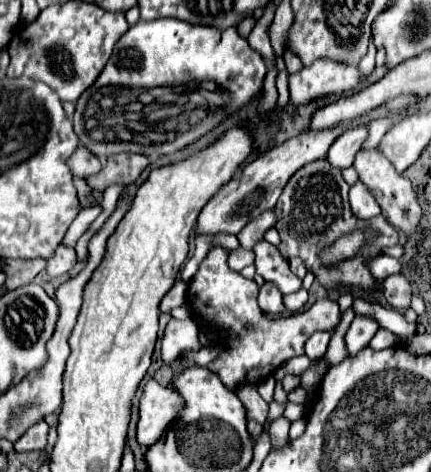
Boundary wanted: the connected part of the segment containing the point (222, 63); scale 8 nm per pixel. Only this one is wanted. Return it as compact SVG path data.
M139 20L137 24L129 26L129 30L119 38L119 42L113 48L111 58L107 60L103 72L99 74L99 78L91 84L91 88L87 88L83 92L83 96L77 102L77 110L73 116L75 122L75 132L79 136L79 140L83 142L83 146L87 146L95 156L99 158L107 158L111 154L119 154L119 152L133 152L133 154L143 154L143 156L165 156L165 154L173 154L175 150L195 142L197 138L201 138L205 132L209 132L213 126L217 126L227 114L239 110L241 106L245 106L263 86L263 78L265 78L267 68L263 66L263 58L259 52L255 52L245 38L241 38L237 34L235 28L231 30L211 30L205 26L193 26L189 22L179 22L179 20L153 20L153 22L143 22Z

